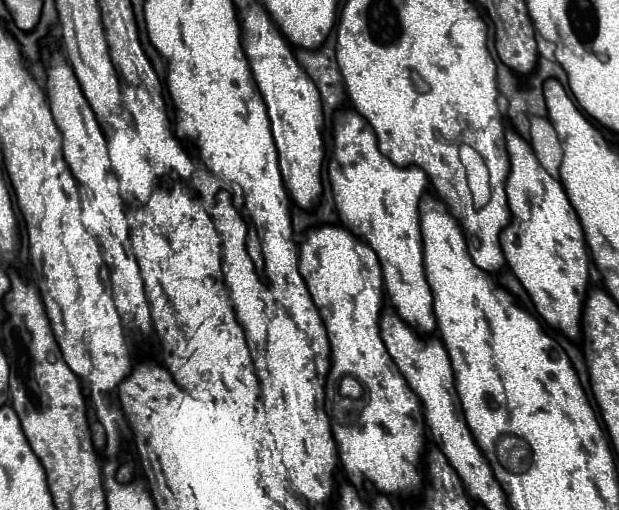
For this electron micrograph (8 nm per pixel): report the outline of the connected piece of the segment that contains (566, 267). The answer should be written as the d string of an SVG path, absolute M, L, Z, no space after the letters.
M506 122L506 148L510 156L506 196L512 212L510 224L500 232L506 262L532 296L542 318L568 338L578 340L582 306L588 292L588 254L578 216L562 184L540 166L532 146L510 122Z

